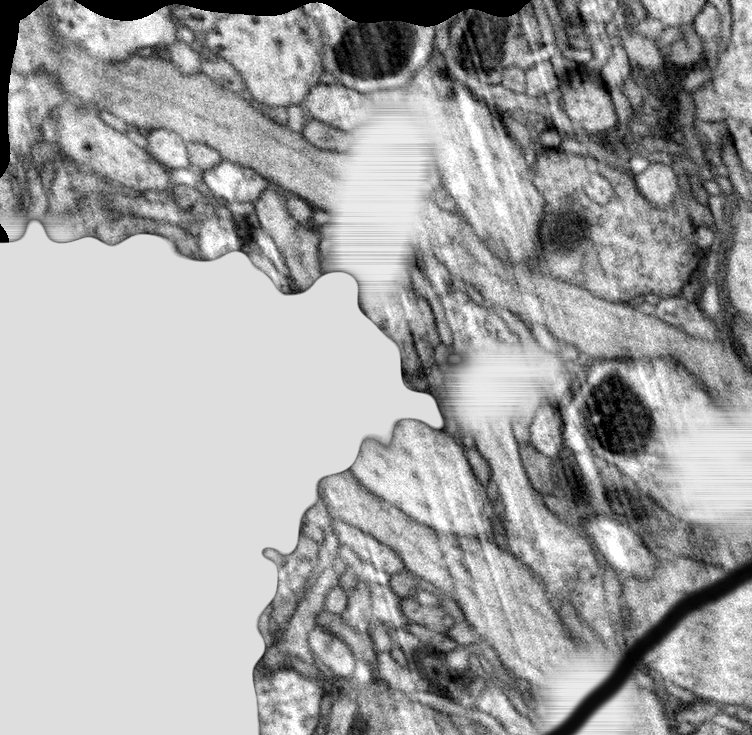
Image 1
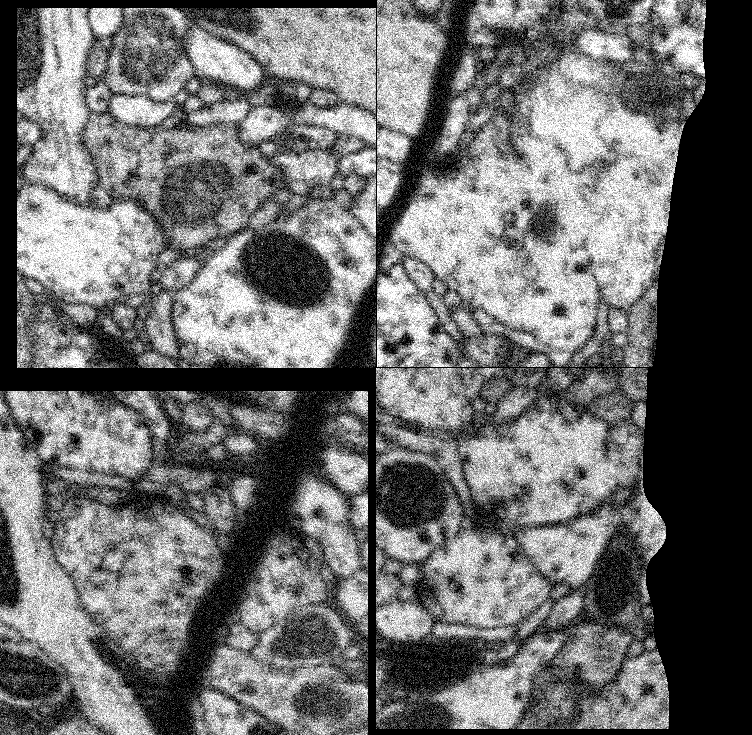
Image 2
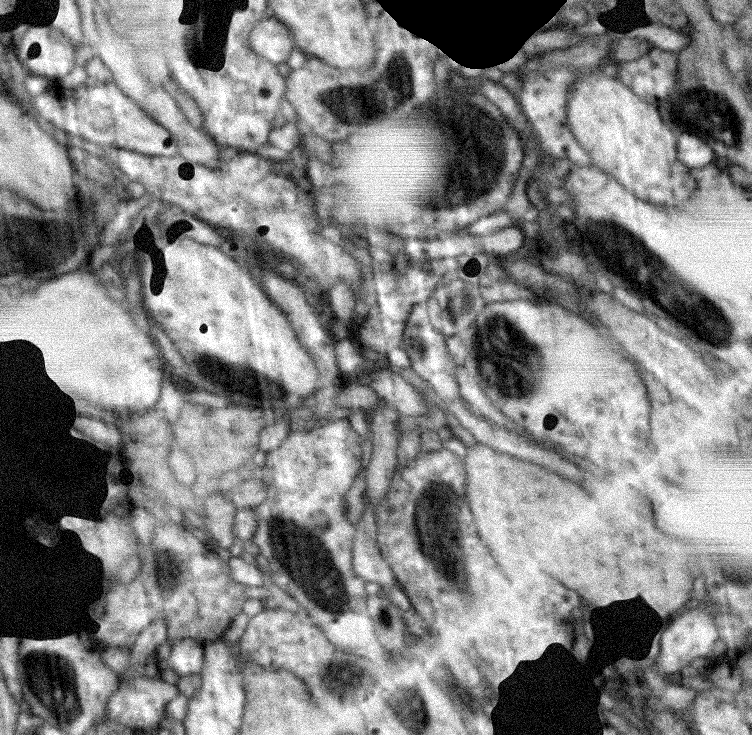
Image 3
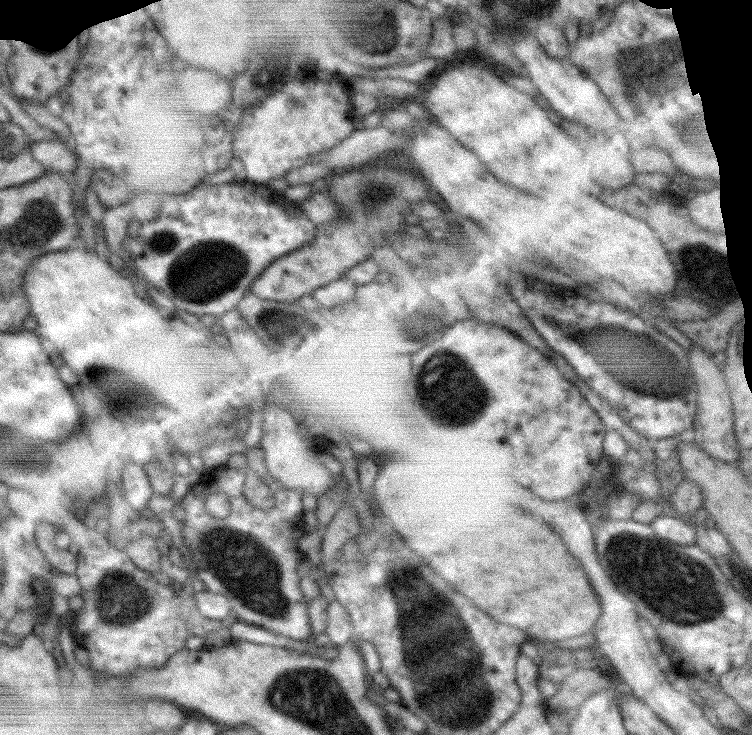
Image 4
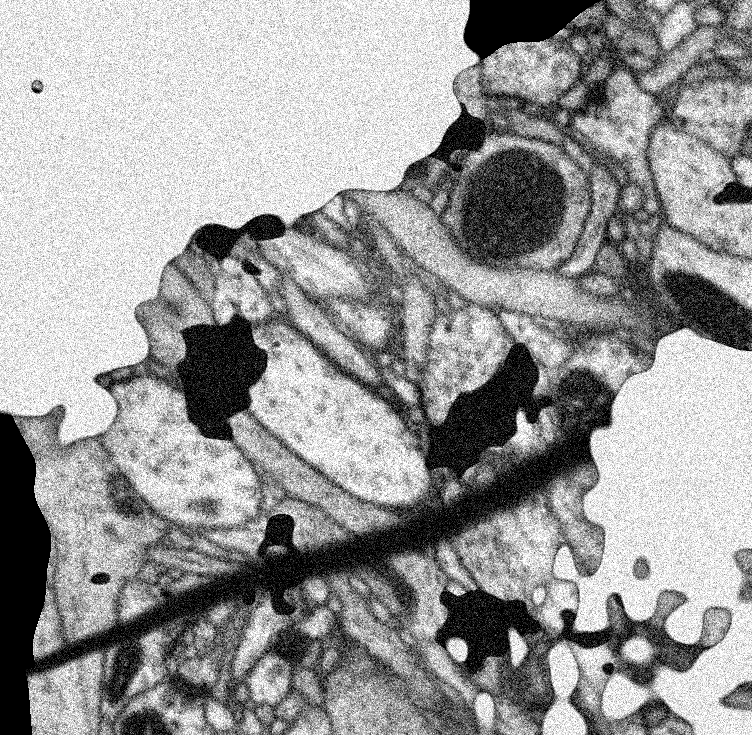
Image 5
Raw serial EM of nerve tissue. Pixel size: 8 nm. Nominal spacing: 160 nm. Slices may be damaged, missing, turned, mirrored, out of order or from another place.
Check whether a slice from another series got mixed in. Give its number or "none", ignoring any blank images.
2

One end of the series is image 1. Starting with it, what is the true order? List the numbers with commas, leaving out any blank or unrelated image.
1, 5, 3, 4

